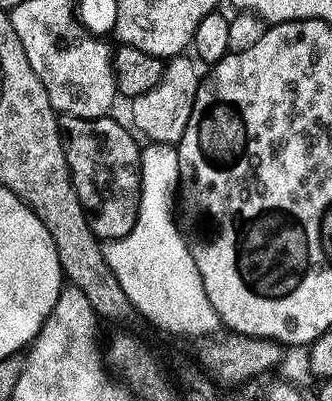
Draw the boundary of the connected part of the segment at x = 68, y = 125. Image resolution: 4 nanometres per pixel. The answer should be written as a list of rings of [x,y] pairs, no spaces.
[[[111,114],[97,118],[59,116],[59,133],[74,192],[89,228],[103,242],[119,240],[131,232],[140,200],[141,144],[126,123],[118,124],[113,117]]]

